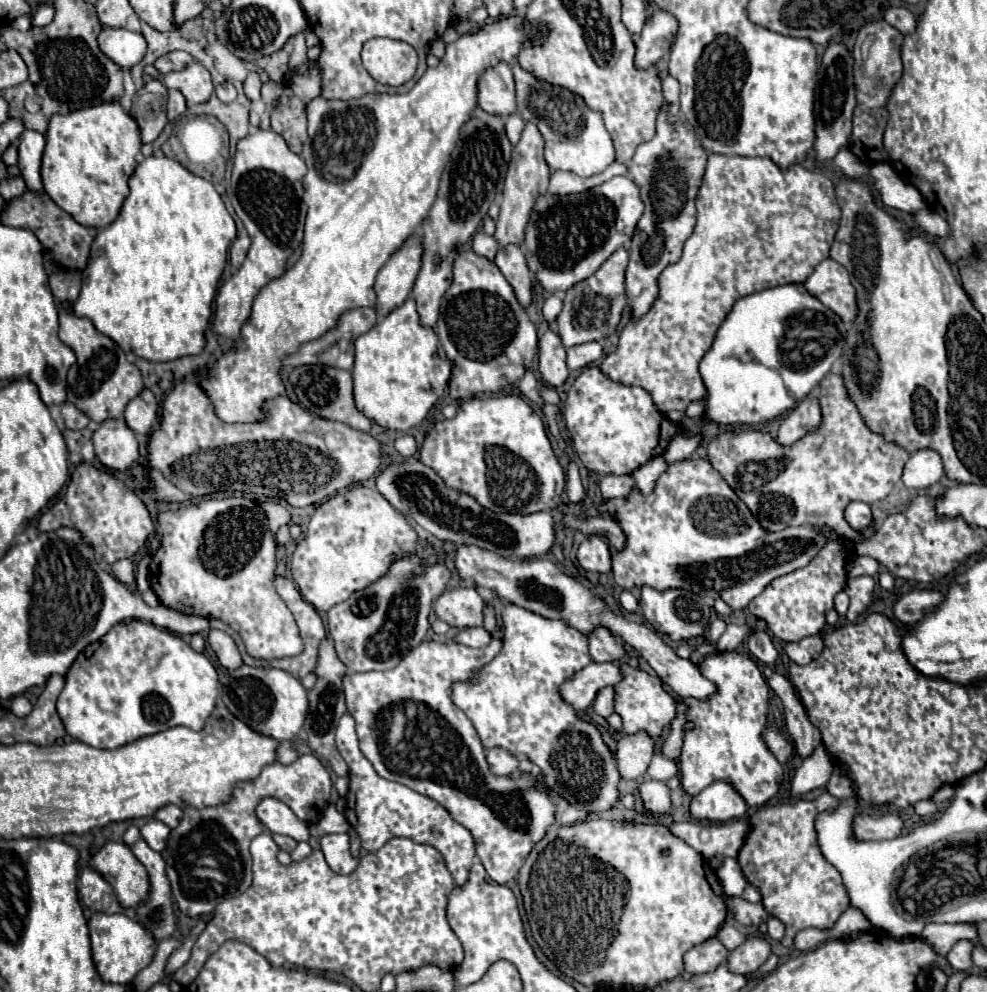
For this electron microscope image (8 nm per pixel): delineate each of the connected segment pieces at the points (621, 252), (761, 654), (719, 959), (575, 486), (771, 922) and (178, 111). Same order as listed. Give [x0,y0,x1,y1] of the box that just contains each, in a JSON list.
[[558,248,628,348],[748,630,778,666],[684,938,728,974],[566,462,584,504],[768,916,786,940],[168,90,186,120]]

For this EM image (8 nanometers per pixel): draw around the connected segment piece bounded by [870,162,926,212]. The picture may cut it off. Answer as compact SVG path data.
M886 162L872 164L870 174L872 174L874 186L878 188L882 202L886 206L902 210L902 212L918 212L918 210L926 208L924 196L914 186L896 178L890 164L886 164Z

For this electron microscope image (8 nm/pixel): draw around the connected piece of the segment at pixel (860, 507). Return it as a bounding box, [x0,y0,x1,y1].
[844,502,872,530]

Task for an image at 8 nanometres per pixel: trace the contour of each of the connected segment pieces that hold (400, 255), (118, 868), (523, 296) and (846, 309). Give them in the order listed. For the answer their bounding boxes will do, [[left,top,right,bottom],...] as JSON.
[[374,236,420,318],[92,842,150,908],[494,244,532,308],[804,258,856,322]]

